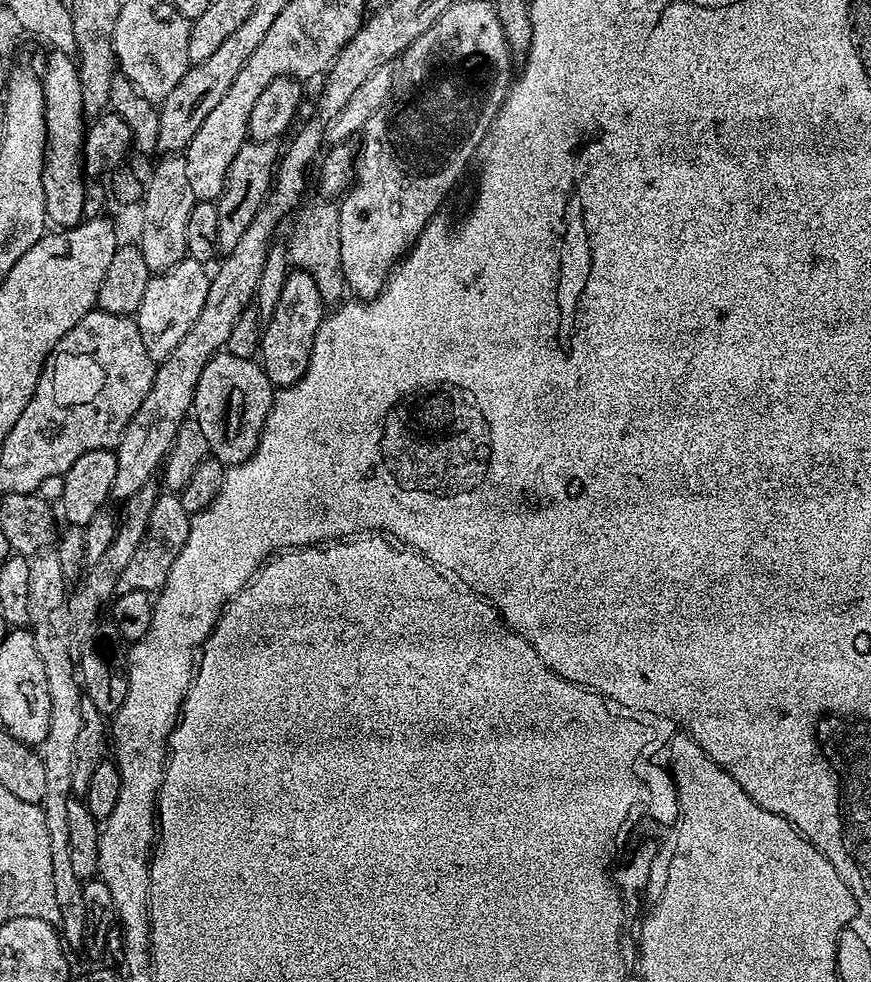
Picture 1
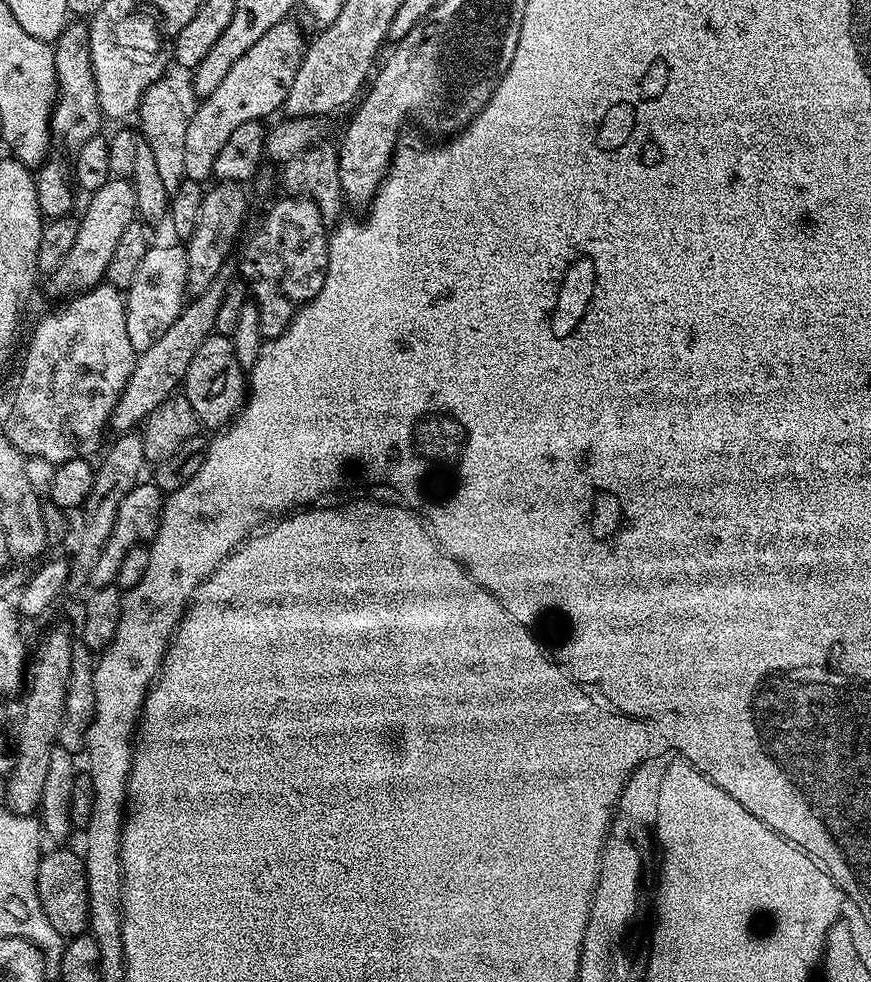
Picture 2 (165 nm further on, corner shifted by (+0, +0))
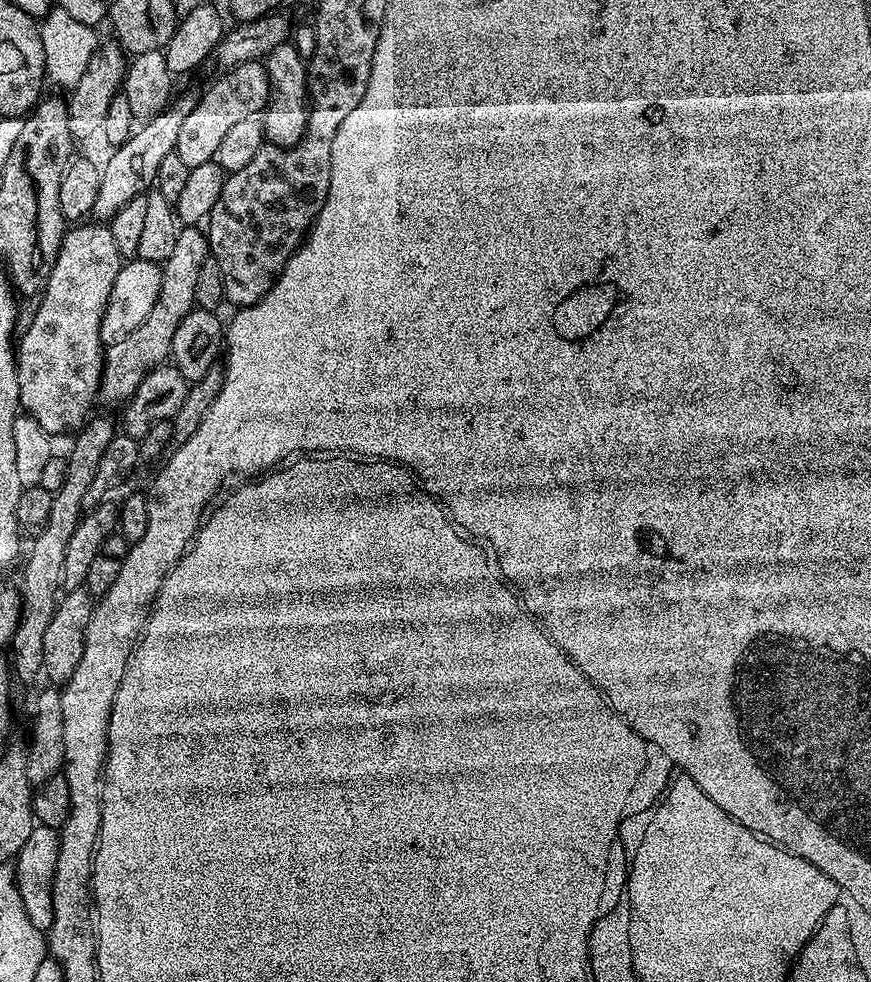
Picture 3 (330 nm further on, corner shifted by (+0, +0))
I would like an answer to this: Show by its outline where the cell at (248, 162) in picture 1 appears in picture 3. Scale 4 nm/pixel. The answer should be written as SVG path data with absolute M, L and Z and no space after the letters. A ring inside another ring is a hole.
M184 226L179 229L180 237L174 242L170 258L166 258L161 267L162 290L158 290L158 302L150 310L150 315L142 321L138 330L132 331L122 342L107 345L104 350L104 369L100 379L99 403L123 405L131 400L138 390L142 378L160 367L172 355L174 334L182 318L196 307L196 287L198 274L202 266L210 259L207 235L199 227Z

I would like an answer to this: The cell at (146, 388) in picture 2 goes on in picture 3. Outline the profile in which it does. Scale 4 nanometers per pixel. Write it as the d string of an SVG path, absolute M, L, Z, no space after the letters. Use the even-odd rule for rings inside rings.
M89 419L75 433L76 441L72 444L72 449L66 452L68 465L66 466L66 482L62 482L62 486L58 486L58 490L52 493L53 505L50 506L50 516L42 526L39 533L31 537L32 549L27 549L26 555L23 557L24 577L18 583L18 591L20 594L20 621L12 635L10 645L10 667L12 675L17 681L20 680L24 684L28 684L37 675L41 675L44 663L42 662L42 641L46 635L46 626L50 626L50 618L54 614L56 605L62 595L62 566L66 562L66 542L70 542L70 534L74 534L74 530L80 517L86 508L86 490L90 490L90 482L94 479L94 474L98 470L98 462L102 462L102 454L106 454L106 446L110 446L113 436L117 435L118 428L111 424L108 420Z

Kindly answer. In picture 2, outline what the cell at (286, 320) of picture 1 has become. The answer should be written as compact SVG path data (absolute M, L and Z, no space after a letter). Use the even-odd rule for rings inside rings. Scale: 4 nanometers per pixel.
M284 194L265 210L256 229L243 237L238 272L241 277L245 276L243 279L250 285L251 295L254 294L264 338L283 334L296 317L297 308L313 300L318 290L322 290L322 282L326 282L329 235L313 200L299 194Z

